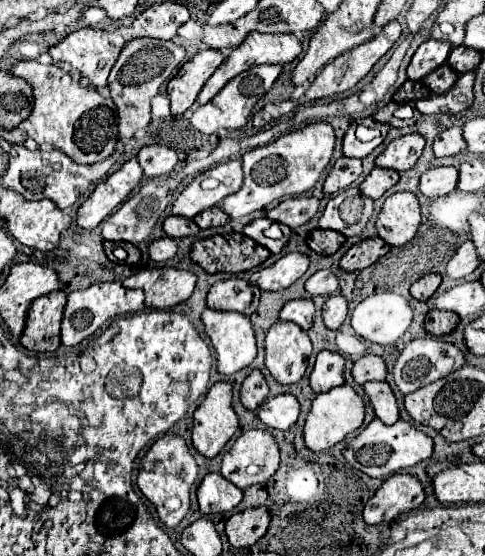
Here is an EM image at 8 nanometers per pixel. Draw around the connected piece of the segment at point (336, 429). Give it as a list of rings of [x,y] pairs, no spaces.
[[[348,384],[336,386],[334,390],[318,394],[312,400],[312,408],[310,408],[310,414],[304,424],[304,444],[312,452],[324,452],[324,450],[332,448],[334,444],[338,444],[340,440],[344,440],[346,434],[358,430],[362,426],[362,422],[364,422],[362,398]]]

